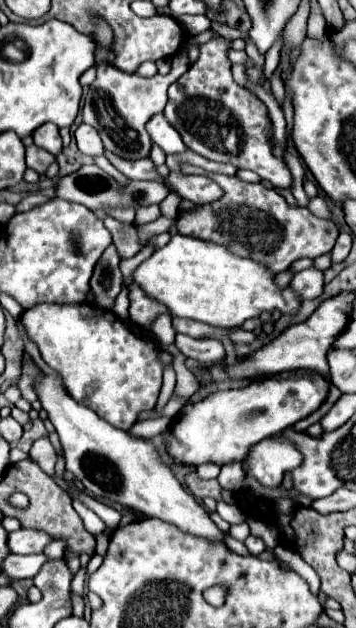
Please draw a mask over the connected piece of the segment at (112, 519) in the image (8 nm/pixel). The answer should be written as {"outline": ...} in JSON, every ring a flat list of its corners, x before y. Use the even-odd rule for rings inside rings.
{"outline":[[77,494,105,524,107,524,107,528,109,530,115,530,117,526,119,526,119,522,121,522,121,514,115,510,115,508,111,508,111,506,107,506,107,504,103,504,103,502,99,502,99,500,95,500,95,498,91,498,91,496,87,496,87,494]]}

